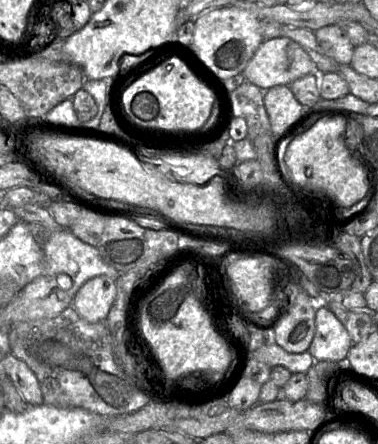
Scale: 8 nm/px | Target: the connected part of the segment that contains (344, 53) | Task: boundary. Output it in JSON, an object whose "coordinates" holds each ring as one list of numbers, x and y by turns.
{"coordinates":[[327,25,314,33,319,46,328,57,339,65,350,65,355,47,339,25]]}

